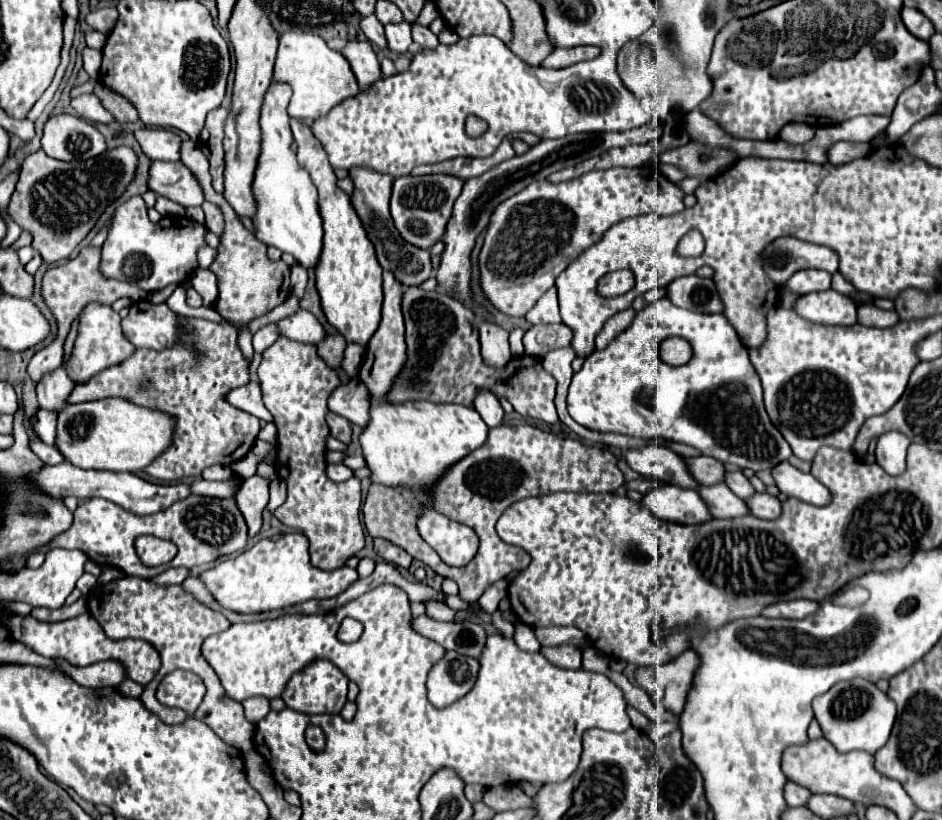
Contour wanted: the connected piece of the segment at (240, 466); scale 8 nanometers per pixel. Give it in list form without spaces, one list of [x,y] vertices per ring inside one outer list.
[[[250,451],[250,453],[244,455],[240,461],[232,463],[230,469],[236,469],[236,473],[240,473],[240,477],[248,479],[248,477],[252,477],[252,475],[256,473],[258,463],[262,463],[262,461],[266,461],[266,457],[262,457],[262,455],[254,455],[254,453]]]

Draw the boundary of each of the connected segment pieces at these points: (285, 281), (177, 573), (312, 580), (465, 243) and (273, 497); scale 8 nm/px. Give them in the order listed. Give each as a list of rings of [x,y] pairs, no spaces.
[[[184,141],[182,143],[182,163],[192,171],[196,177],[206,201],[214,201],[226,219],[224,233],[220,235],[220,247],[214,263],[210,265],[210,271],[218,277],[218,301],[214,309],[230,321],[238,329],[238,347],[244,353],[246,359],[252,359],[254,349],[252,349],[252,333],[248,329],[248,323],[256,317],[266,315],[274,307],[278,307],[286,297],[290,295],[290,267],[284,261],[270,261],[266,257],[266,245],[260,245],[248,229],[238,221],[238,215],[234,209],[220,197],[210,185],[210,171],[208,171],[208,159],[200,153],[198,145],[194,141]]]
[[[176,567],[176,569],[168,569],[162,575],[154,577],[152,581],[160,583],[160,585],[180,585],[184,579],[190,577],[190,569],[188,567]]]
[[[288,533],[278,541],[260,539],[252,549],[218,563],[210,571],[204,571],[200,579],[206,583],[206,587],[222,607],[236,613],[260,613],[296,605],[308,599],[336,597],[352,581],[358,579],[358,573],[350,567],[342,567],[336,571],[320,571],[312,567],[308,555],[308,539],[302,533]]]
[[[658,119],[636,127],[636,129],[628,129],[628,131],[610,131],[610,133],[580,133],[580,135],[568,135],[562,139],[544,139],[538,145],[530,147],[524,155],[516,155],[508,161],[502,161],[500,165],[488,169],[486,173],[466,179],[464,181],[464,189],[460,193],[460,197],[454,203],[454,211],[452,217],[446,225],[446,233],[444,233],[444,253],[442,253],[442,261],[440,261],[440,269],[438,269],[438,287],[452,291],[462,303],[466,303],[468,307],[472,307],[476,311],[476,315],[480,319],[488,319],[488,313],[482,307],[476,307],[472,303],[470,297],[470,251],[474,247],[476,237],[484,231],[484,225],[488,225],[488,219],[492,215],[492,209],[496,209],[496,205],[500,205],[504,199],[512,197],[514,193],[518,193],[520,189],[524,189],[526,185],[530,185],[532,181],[538,179],[546,179],[550,173],[560,171],[564,167],[572,167],[580,161],[586,161],[588,157],[596,157],[612,147],[626,147],[626,145],[634,145],[634,143],[648,143],[652,139],[658,139],[662,133],[662,125]]]
[[[274,479],[270,483],[270,501],[268,501],[268,511],[274,511],[278,505],[282,505],[286,499],[286,485],[280,479]]]

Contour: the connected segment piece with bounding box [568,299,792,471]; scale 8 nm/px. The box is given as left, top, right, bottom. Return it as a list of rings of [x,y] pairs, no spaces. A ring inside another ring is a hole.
[[[660,299],[638,311],[626,331],[614,337],[614,341],[610,341],[606,349],[594,351],[584,361],[584,367],[574,373],[570,383],[568,413],[576,423],[592,431],[612,431],[642,439],[660,437],[668,441],[686,443],[700,449],[704,455],[710,455],[722,463],[738,465],[740,469],[774,469],[778,463],[786,461],[792,455],[790,445],[772,425],[764,409],[760,377],[748,359],[748,349],[740,343],[736,331],[726,321],[726,317],[692,313],[672,305],[668,299]],[[668,337],[682,337],[692,345],[694,357],[686,365],[672,367],[660,359],[660,341]]]

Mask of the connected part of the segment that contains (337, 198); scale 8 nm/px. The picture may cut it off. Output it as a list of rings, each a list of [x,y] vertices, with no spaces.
[[[290,121],[290,125],[292,125],[294,141],[298,145],[298,161],[310,173],[312,183],[316,185],[320,195],[318,203],[324,219],[324,245],[314,273],[316,273],[316,289],[320,295],[322,311],[328,323],[338,329],[338,333],[346,339],[346,343],[368,345],[381,320],[383,269],[364,233],[364,227],[360,225],[360,219],[356,219],[356,211],[352,209],[350,195],[346,195],[336,185],[336,175],[328,163],[328,157],[320,141],[312,137],[308,125],[302,125],[300,121]]]

